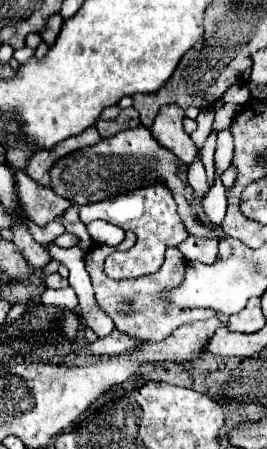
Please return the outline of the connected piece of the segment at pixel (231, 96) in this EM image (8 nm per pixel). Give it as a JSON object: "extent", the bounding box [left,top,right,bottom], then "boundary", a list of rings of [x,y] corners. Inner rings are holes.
{"extent":[223,87,249,105],"boundary":[[[231,87],[225,95],[223,95],[225,103],[235,103],[235,105],[243,105],[249,101],[249,89],[247,87]]]}

